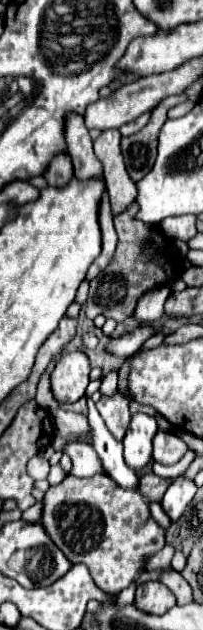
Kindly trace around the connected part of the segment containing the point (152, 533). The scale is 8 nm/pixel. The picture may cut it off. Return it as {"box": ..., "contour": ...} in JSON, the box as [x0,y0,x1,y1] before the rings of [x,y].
{"box":[41,473,171,593],"contour":[[[155,473],[139,477],[135,489],[117,485],[109,475],[67,475],[59,485],[47,489],[41,525],[71,563],[89,567],[91,577],[103,591],[119,593],[143,571],[145,561],[165,545],[165,533],[151,517],[149,505],[159,503],[169,485],[171,479]]]}

